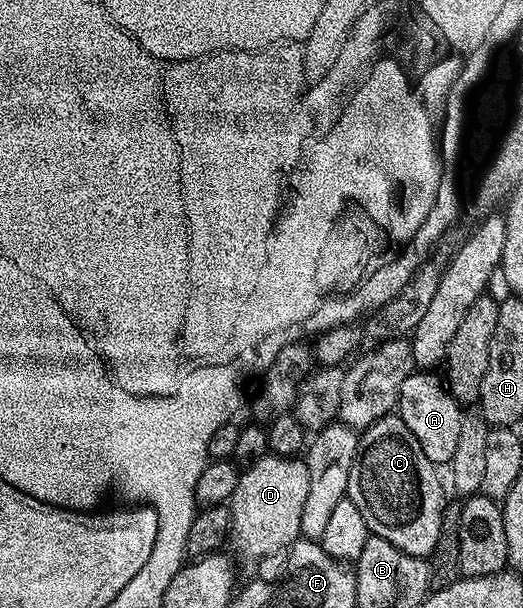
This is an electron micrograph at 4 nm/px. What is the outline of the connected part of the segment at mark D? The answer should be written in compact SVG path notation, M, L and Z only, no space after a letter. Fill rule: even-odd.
M267 452L238 475L230 501L230 538L242 554L274 554L299 541L300 516L308 496L308 468L301 457L281 458Z

